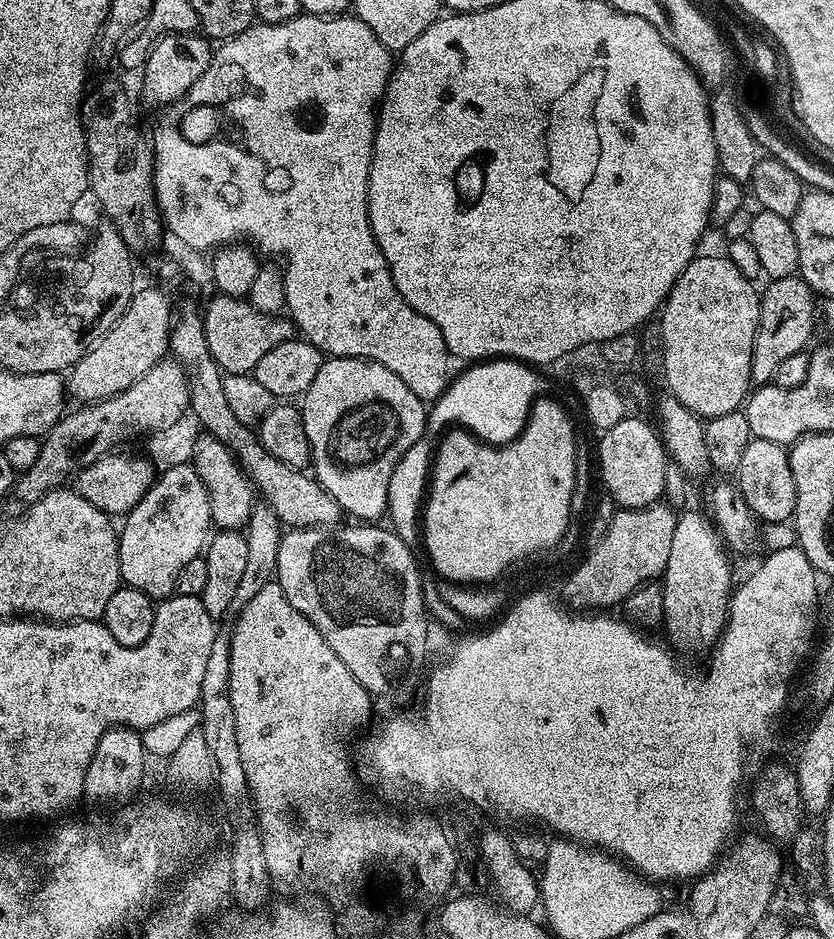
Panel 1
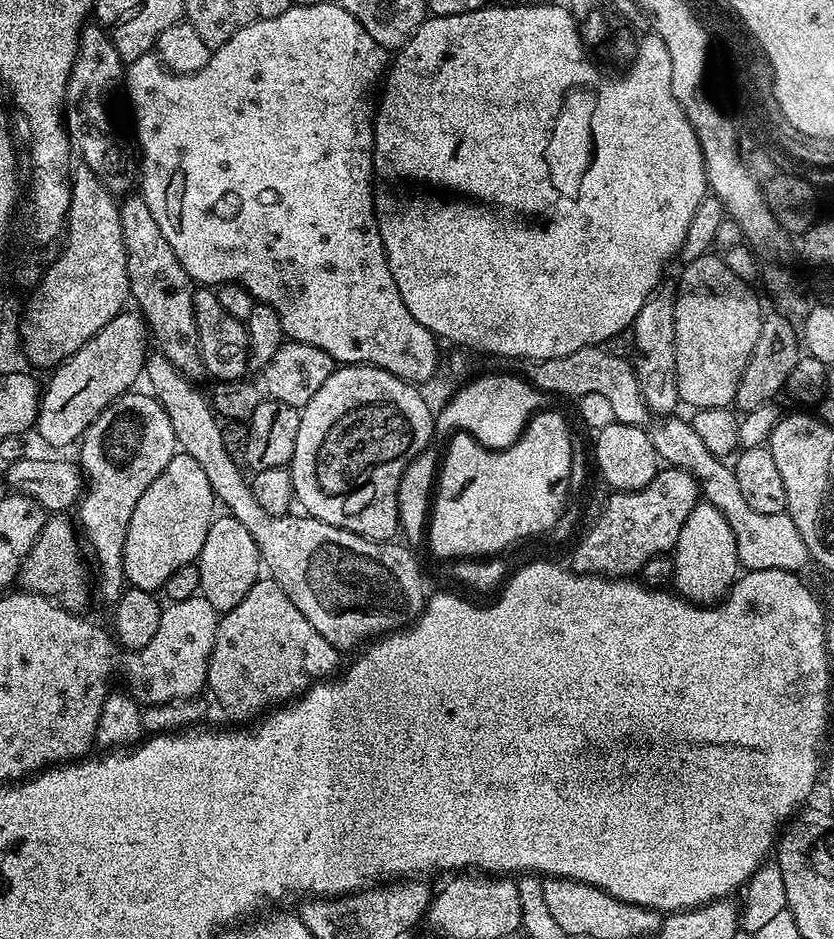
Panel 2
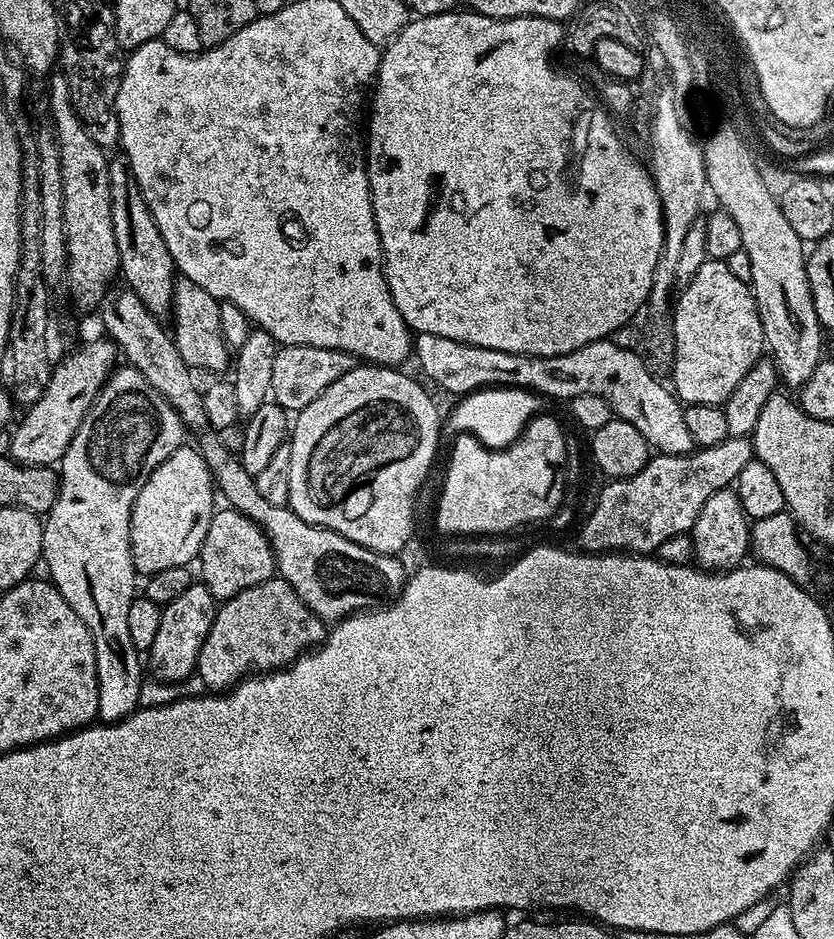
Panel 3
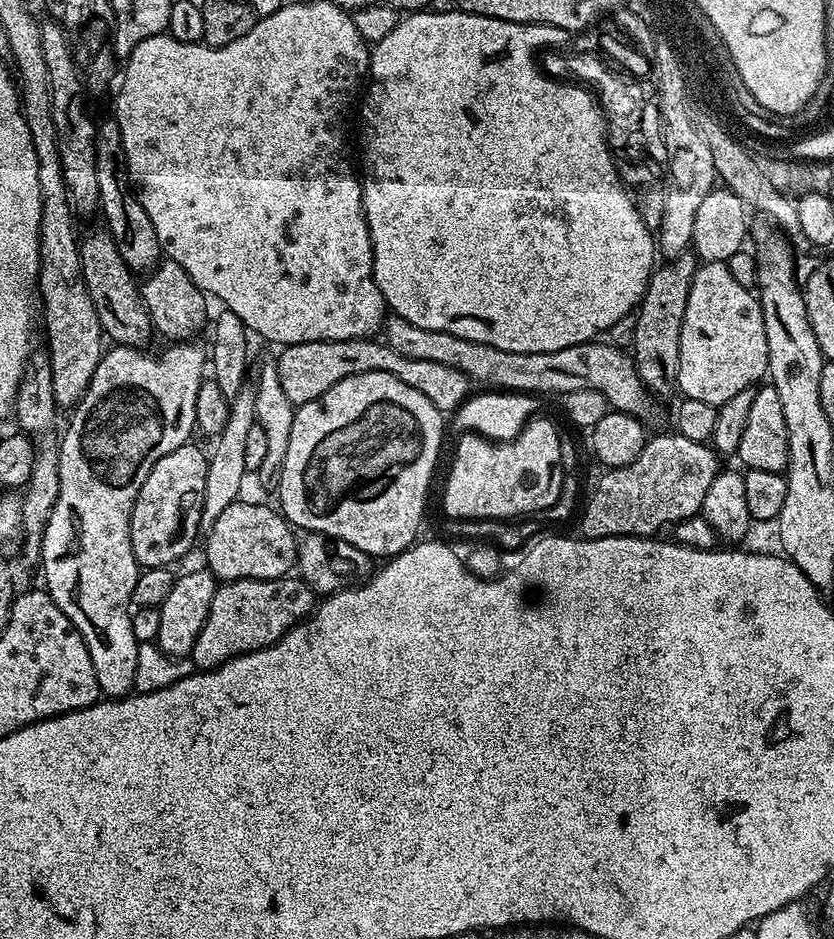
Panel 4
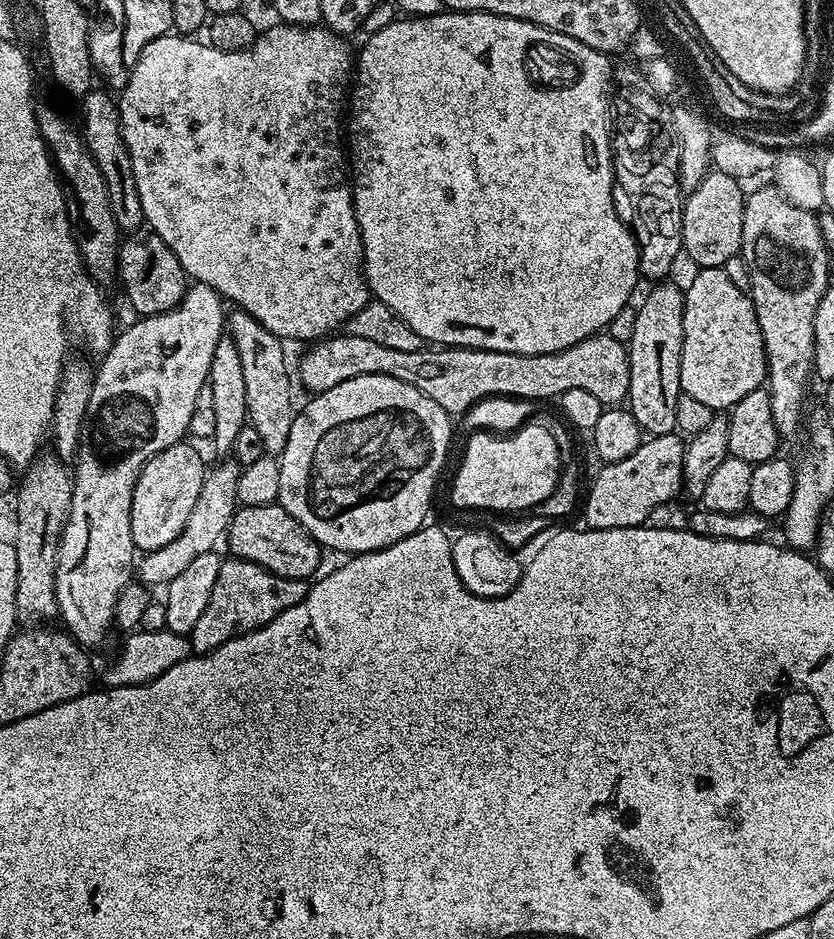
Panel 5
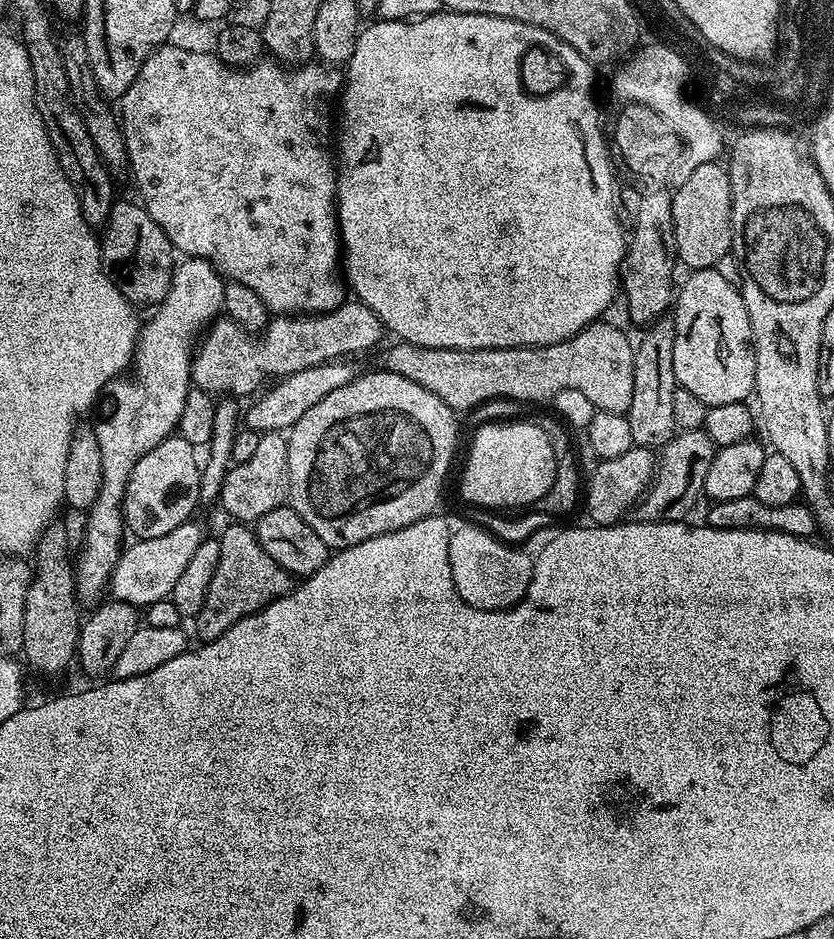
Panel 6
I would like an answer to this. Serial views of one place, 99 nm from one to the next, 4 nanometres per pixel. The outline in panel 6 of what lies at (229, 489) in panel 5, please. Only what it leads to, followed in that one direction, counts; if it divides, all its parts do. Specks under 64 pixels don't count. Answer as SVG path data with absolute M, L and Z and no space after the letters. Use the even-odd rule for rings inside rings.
M190 519L178 526L178 530L170 530L170 534L162 538L133 539L132 545L129 543L121 551L112 576L108 579L111 599L133 604L137 610L143 610L159 600L169 599L178 577L186 571L190 558L206 539L203 526L196 523L195 519Z

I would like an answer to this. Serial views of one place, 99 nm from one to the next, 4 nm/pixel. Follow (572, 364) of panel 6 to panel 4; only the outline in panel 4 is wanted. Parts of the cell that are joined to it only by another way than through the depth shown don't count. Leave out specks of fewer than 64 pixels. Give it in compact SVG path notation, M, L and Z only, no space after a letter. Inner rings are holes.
M376 338L302 342L281 347L279 352L280 356L275 357L278 378L282 381L286 398L290 398L294 406L314 402L314 398L322 398L322 394L326 394L330 386L338 386L342 378L354 378L354 374L371 372L385 372L406 382L406 386L414 386L414 390L430 398L430 402L434 402L434 406L442 414L455 413L470 396L468 376L454 370L454 366L442 366L439 362L426 362L419 358L405 358Z

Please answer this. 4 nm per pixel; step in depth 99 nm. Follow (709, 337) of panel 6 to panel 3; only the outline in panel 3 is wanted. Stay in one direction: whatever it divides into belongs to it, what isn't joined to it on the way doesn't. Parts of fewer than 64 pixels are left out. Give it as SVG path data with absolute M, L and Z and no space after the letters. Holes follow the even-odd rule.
M711 258L702 266L698 266L698 274L694 274L694 278L690 278L681 288L670 313L670 327L675 340L675 353L670 360L671 387L685 405L723 405L724 401L730 398L730 394L734 394L734 386L738 386L738 382L742 382L746 374L750 374L752 367L766 352L762 322L758 318L752 289L749 285L738 282L734 274L730 274L727 260Z

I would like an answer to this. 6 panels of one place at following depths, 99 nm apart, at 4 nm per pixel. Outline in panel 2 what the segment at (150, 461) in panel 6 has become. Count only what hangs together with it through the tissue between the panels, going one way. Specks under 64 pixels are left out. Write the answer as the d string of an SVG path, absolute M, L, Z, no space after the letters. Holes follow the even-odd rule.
M177 451L170 462L166 462L166 470L146 486L146 494L138 498L138 506L134 506L134 514L130 514L130 526L126 530L124 543L124 578L131 587L156 594L163 589L166 578L174 574L181 566L193 563L202 550L207 531L210 530L217 511L218 501L212 493L210 481L206 479L206 470L190 454Z

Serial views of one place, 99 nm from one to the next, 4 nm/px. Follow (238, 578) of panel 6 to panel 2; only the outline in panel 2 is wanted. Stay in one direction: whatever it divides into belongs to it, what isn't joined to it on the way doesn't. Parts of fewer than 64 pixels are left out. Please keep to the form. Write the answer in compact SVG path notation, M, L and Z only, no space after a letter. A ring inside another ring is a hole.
M261 578L254 586L250 586L246 598L242 598L242 602L234 606L234 610L220 616L220 625L208 663L206 688L209 693L212 691L213 698L236 719L233 721L248 722L299 697L301 692L311 688L313 684L329 679L341 667L340 656L336 647L326 642L326 638L322 638L322 634L318 634L318 630L314 630L314 626L310 626L306 618L302 618L302 610L298 610L298 606L294 606L294 602L286 598L282 586L278 586L276 580Z

